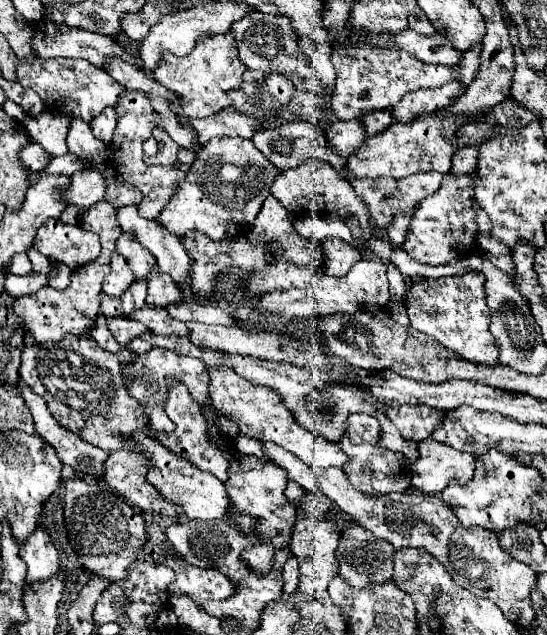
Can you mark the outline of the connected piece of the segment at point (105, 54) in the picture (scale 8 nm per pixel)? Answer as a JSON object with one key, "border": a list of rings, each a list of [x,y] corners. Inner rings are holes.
{"border":[[[41,22],[35,28],[35,38],[33,38],[33,50],[39,58],[81,58],[81,60],[89,60],[93,66],[101,66],[107,64],[107,60],[111,60],[111,56],[121,56],[121,60],[137,66],[139,70],[143,70],[147,76],[153,78],[153,72],[147,72],[143,68],[143,64],[139,64],[139,58],[125,52],[125,48],[121,44],[117,44],[115,40],[111,40],[109,36],[103,34],[95,34],[95,32],[87,32],[87,30],[79,30],[79,28],[71,28],[65,24],[55,24],[55,22]]]}

